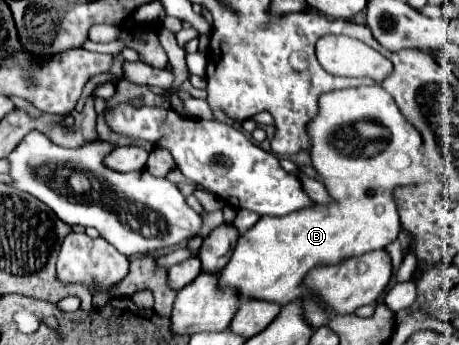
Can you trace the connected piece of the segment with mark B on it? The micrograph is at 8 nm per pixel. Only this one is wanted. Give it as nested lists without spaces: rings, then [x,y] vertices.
[[[380,85],[324,93],[320,97],[320,113],[312,121],[308,133],[312,137],[310,157],[314,169],[318,169],[328,193],[336,197],[336,205],[314,205],[312,209],[302,209],[300,213],[290,213],[286,217],[262,217],[248,233],[240,235],[228,261],[228,269],[224,267],[218,275],[218,287],[236,289],[242,301],[258,299],[284,307],[306,293],[300,285],[310,269],[318,265],[338,265],[348,257],[362,257],[364,253],[384,249],[396,239],[400,227],[392,189],[398,185],[428,181],[420,151],[422,137],[412,125],[408,125],[408,121],[404,121],[394,99]]]

